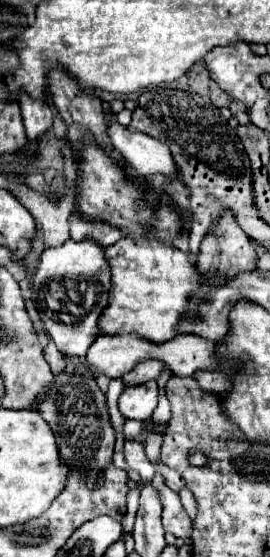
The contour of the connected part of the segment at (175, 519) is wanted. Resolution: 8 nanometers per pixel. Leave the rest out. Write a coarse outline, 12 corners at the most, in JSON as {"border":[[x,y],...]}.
{"border":[[153,479],[161,487],[165,531],[175,537],[191,535],[191,519],[183,511],[179,495],[165,479]]}

